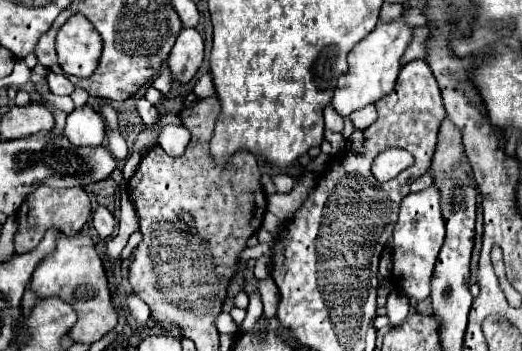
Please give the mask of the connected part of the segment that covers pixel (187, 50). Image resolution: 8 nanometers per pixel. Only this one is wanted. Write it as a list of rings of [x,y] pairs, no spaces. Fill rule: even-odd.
[[[183,28],[171,54],[167,66],[171,70],[173,82],[187,84],[197,74],[203,62],[203,38],[195,28]]]

